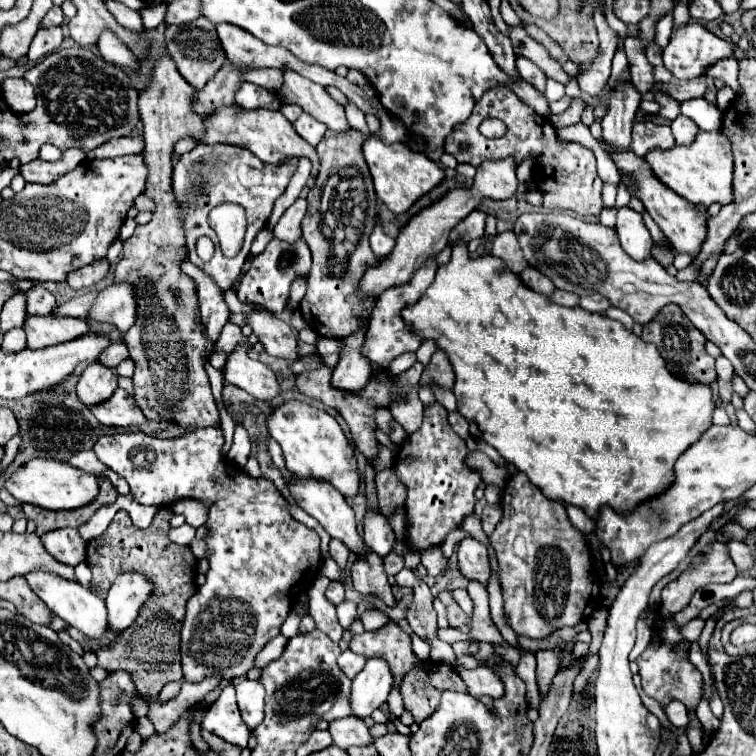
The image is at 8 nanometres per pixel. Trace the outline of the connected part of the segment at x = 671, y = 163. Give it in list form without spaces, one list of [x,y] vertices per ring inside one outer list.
[[[698,132],[696,140],[690,146],[674,146],[672,150],[652,150],[646,156],[646,162],[654,170],[654,174],[676,194],[686,198],[692,204],[730,204],[734,198],[732,190],[732,150],[730,140],[720,132]]]

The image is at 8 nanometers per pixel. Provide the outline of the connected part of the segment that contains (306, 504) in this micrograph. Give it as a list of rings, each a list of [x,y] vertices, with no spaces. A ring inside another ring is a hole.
[[[294,478],[294,484],[288,484],[290,492],[292,492],[292,498],[296,500],[296,504],[308,512],[310,516],[314,516],[322,528],[336,540],[340,540],[342,544],[346,544],[346,548],[350,552],[354,552],[358,558],[364,558],[368,556],[368,548],[364,546],[358,530],[356,530],[356,522],[354,522],[354,512],[352,508],[348,506],[348,502],[344,500],[344,496],[338,494],[336,488],[332,488],[328,482],[320,482],[320,480],[300,480],[300,478]]]

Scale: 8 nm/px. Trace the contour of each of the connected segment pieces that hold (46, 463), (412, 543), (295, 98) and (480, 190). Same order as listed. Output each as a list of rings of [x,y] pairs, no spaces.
[[[36,458],[18,468],[18,472],[6,482],[6,490],[22,504],[28,502],[46,510],[74,510],[94,502],[94,498],[98,496],[98,478],[94,474],[74,468],[68,462],[60,462],[52,458],[46,460]]]
[[[440,402],[424,406],[422,426],[406,436],[394,460],[394,472],[406,486],[406,546],[416,552],[424,546],[442,546],[448,532],[460,528],[464,518],[474,512],[474,490],[482,482],[480,474],[466,466],[470,450],[452,430],[446,414]]]
[[[284,70],[284,86],[278,96],[282,102],[298,104],[306,114],[324,122],[334,132],[350,130],[344,108],[326,92],[326,88],[292,70]]]
[[[512,158],[506,162],[482,162],[476,170],[474,192],[478,198],[494,198],[504,200],[514,196],[518,190],[516,166]]]

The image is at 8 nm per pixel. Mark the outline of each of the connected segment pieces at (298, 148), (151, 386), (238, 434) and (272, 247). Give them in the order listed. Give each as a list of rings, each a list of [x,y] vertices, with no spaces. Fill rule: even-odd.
[[[232,104],[232,106],[224,106],[216,114],[204,118],[204,124],[208,126],[208,132],[204,138],[204,142],[208,142],[208,144],[224,142],[224,144],[232,144],[232,146],[244,146],[254,156],[258,156],[262,162],[274,164],[274,166],[280,166],[284,162],[288,162],[290,158],[308,158],[312,162],[312,172],[310,172],[312,178],[316,178],[316,174],[320,170],[320,158],[316,154],[316,148],[310,146],[308,142],[304,142],[294,132],[292,124],[278,110],[264,110],[264,108],[244,110],[236,104]]]
[[[162,56],[154,68],[150,86],[140,94],[138,110],[144,124],[144,162],[148,166],[146,196],[156,202],[154,218],[138,226],[134,236],[124,242],[122,260],[116,266],[114,282],[130,282],[136,290],[136,322],[130,330],[120,332],[128,346],[130,358],[136,364],[134,398],[146,418],[170,420],[188,432],[208,426],[220,426],[214,396],[206,374],[206,362],[216,344],[204,338],[200,326],[200,312],[196,310],[196,286],[190,276],[180,270],[180,262],[188,250],[184,246],[182,210],[176,206],[172,194],[172,154],[174,144],[182,138],[203,137],[206,126],[192,114],[194,88],[180,76],[170,56]]]
[[[236,424],[236,430],[234,430],[234,444],[228,452],[228,460],[240,468],[246,466],[246,460],[250,456],[250,438],[248,438],[248,432],[242,424]]]
[[[272,238],[270,244],[266,246],[266,250],[260,256],[252,258],[250,268],[246,270],[246,274],[242,278],[242,284],[238,290],[238,300],[260,304],[260,306],[268,308],[272,314],[278,314],[288,304],[290,284],[296,278],[310,272],[310,264],[312,264],[312,258],[310,258],[310,250],[308,250],[308,244],[304,242],[304,238],[298,238],[294,242],[294,246],[284,240]],[[292,248],[294,248],[294,254],[292,254]]]

